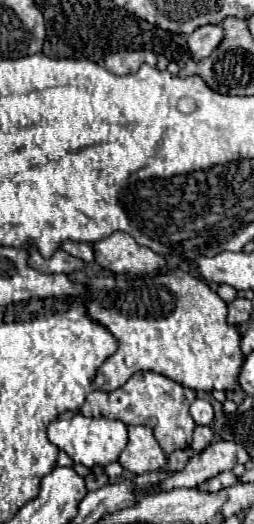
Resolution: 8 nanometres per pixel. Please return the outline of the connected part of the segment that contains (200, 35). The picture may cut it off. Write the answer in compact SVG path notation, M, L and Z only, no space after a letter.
M203 25L187 37L187 47L195 59L203 59L213 53L221 39L223 39L221 25Z

